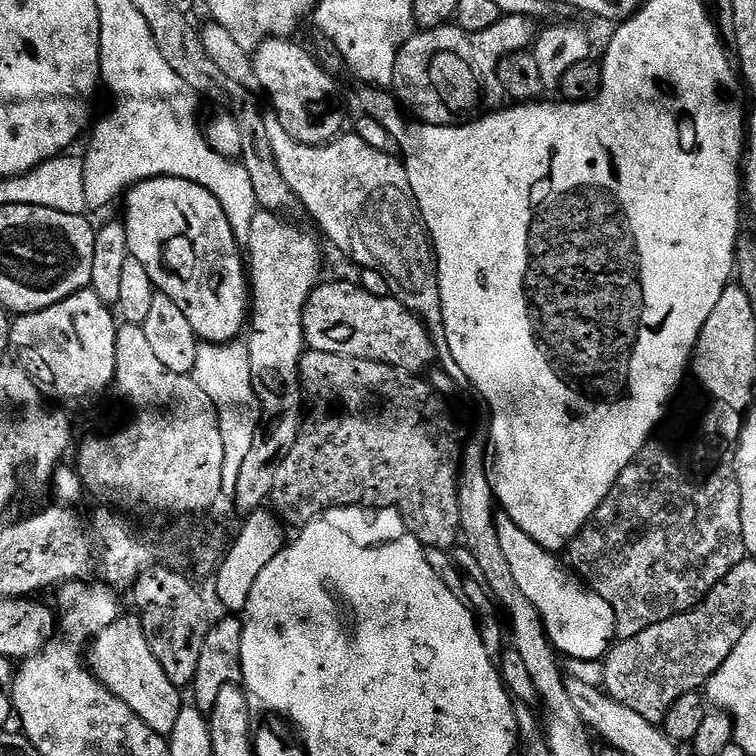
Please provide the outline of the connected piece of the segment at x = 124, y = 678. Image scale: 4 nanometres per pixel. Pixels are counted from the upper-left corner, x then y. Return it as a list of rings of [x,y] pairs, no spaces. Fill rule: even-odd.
[[[117,615],[113,624],[96,635],[86,660],[92,675],[99,678],[115,696],[122,698],[122,702],[126,702],[126,706],[130,706],[130,710],[134,710],[134,714],[150,726],[150,730],[165,738],[170,736],[178,714],[186,704],[180,701],[181,689],[176,688],[166,676],[166,670],[158,666],[158,658],[154,658],[154,650],[150,650],[150,642],[139,616]]]

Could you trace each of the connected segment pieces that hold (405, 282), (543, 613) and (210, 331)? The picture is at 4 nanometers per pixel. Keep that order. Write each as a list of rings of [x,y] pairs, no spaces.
[[[283,130],[273,131],[271,137],[282,176],[296,195],[299,207],[306,208],[313,222],[324,231],[323,239],[328,239],[342,255],[360,264],[361,269],[373,268],[382,273],[389,293],[427,326],[436,348],[447,349],[448,332],[442,318],[436,249],[432,247],[431,235],[424,225],[418,198],[414,198],[414,186],[410,186],[410,174],[406,174],[403,159],[399,155],[391,156],[391,151],[375,149],[355,134],[341,134],[328,144],[303,144]]]
[[[497,515],[496,530],[498,543],[502,546],[502,554],[506,554],[506,562],[510,566],[510,574],[514,574],[514,582],[518,582],[522,594],[526,594],[526,598],[530,598],[534,610],[538,610],[552,647],[561,657],[567,659],[603,661],[617,639],[616,619],[614,610],[610,610],[610,602],[606,602],[606,598],[602,598],[598,593],[593,592],[587,584],[577,579],[566,567],[565,561],[561,557],[561,561],[556,557],[559,555],[555,551],[534,542],[534,538],[530,538],[530,534],[526,534],[526,530],[518,527],[508,516]]]
[[[155,176],[152,180],[132,185],[126,193],[127,200],[128,213],[122,217],[122,223],[128,239],[128,255],[142,262],[146,274],[150,274],[153,288],[166,294],[166,298],[174,301],[178,310],[186,314],[186,322],[190,322],[201,341],[226,344],[237,339],[250,312],[250,276],[246,271],[241,241],[236,239],[218,198],[214,198],[210,190],[189,180]]]

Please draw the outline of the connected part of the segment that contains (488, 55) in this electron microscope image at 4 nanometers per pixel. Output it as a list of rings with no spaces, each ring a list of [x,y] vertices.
[[[501,15],[490,30],[467,32],[445,26],[429,32],[417,31],[417,36],[409,40],[407,37],[396,53],[391,91],[424,124],[454,124],[475,117],[481,111],[480,95],[497,87],[498,62],[509,52],[531,49],[538,35],[536,24],[530,16]]]

